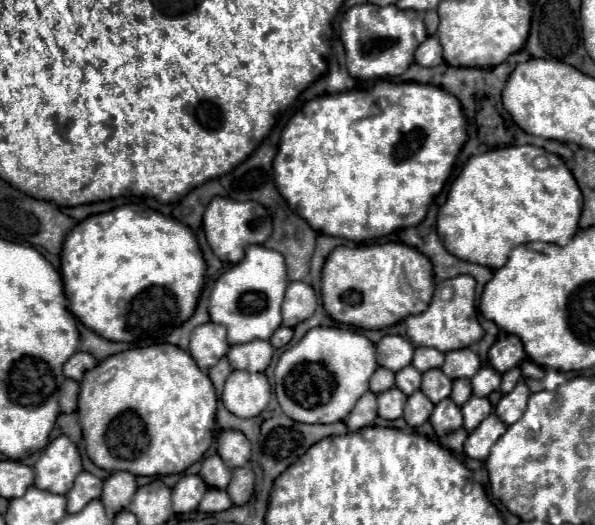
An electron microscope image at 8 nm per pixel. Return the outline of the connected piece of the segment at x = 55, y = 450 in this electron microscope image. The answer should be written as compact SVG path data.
M67 436L55 438L33 468L35 486L53 494L67 494L75 476L83 470L77 446Z

